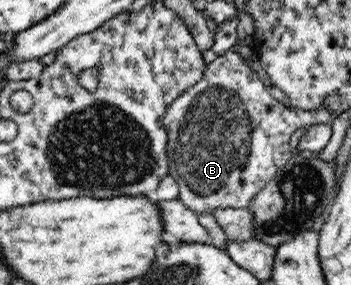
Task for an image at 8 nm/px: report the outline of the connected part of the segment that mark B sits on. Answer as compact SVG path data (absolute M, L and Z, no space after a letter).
M219 58L209 62L203 78L187 88L169 106L163 116L163 127L167 131L168 174L180 187L180 199L189 210L195 213L209 213L215 209L247 209L250 200L257 196L267 182L284 167L291 158L291 136L295 130L315 124L332 125L334 114L328 110L300 110L285 106L269 94L269 89L261 78L249 67L239 74L221 74Z

